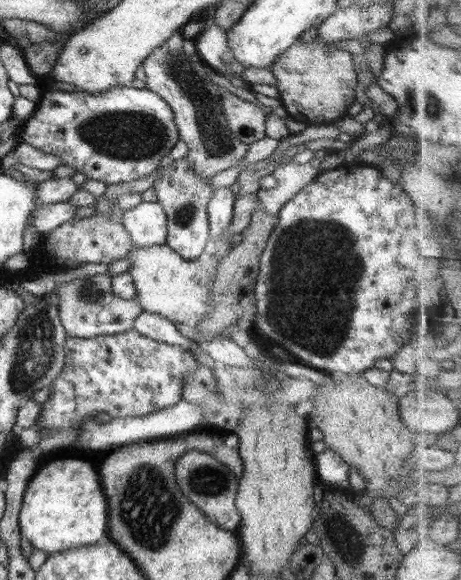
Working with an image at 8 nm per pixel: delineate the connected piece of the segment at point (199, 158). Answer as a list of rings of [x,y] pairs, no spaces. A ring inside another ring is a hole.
[[[164,43],[150,52],[141,66],[144,68],[144,74],[146,74],[145,83],[147,89],[157,94],[160,98],[163,98],[173,110],[174,122],[179,132],[179,138],[190,148],[188,154],[182,158],[189,162],[191,166],[190,170],[196,171],[198,176],[202,176],[202,178],[211,179],[218,172],[232,168],[245,159],[249,144],[235,137],[230,130],[221,105],[222,88],[208,79],[207,65],[197,53],[190,56],[182,49],[177,55],[174,53],[171,54],[168,43]]]

